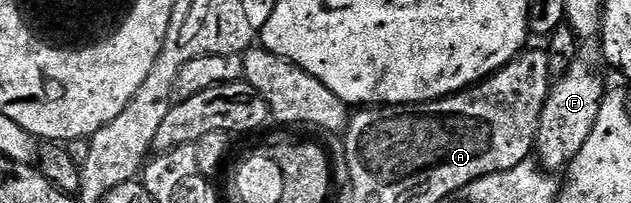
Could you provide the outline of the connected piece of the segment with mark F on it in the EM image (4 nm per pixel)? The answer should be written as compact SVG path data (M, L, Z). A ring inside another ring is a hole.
M583 62L573 64L568 73L549 87L534 149L535 155L540 155L539 163L545 169L563 169L578 154L578 150L586 146L586 138L590 138L590 130L594 130L594 122L598 118L605 91L606 85Z

